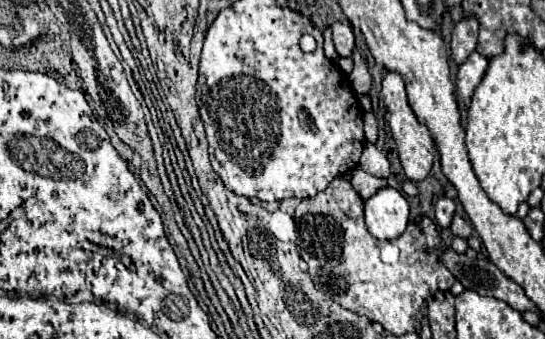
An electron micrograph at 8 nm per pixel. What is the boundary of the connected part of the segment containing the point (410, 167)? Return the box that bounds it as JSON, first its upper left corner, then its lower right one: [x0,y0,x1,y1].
[381,72,435,182]

